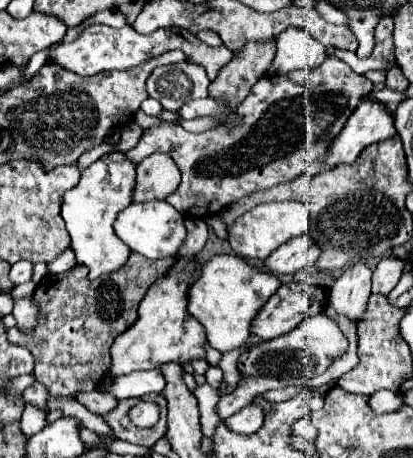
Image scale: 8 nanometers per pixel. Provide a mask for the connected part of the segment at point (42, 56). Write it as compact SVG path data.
M52 45L49 49L44 49L31 57L24 70L24 75L27 81L30 81L39 69L47 62L49 51L55 47L57 47L57 45Z

